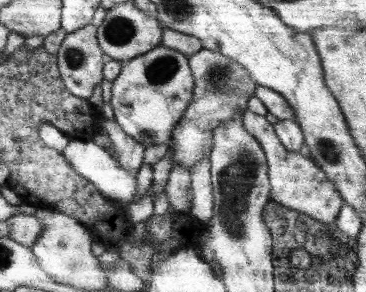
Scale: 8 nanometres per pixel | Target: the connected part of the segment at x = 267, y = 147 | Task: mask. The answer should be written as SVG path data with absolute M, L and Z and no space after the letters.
M247 109L242 114L242 123L243 128L259 142L267 158L270 200L274 200L291 210L304 212L306 215L322 223L333 224L345 202L337 192L336 186L317 167L312 158L305 157L301 151L291 153L291 151L285 148L276 135L274 125L266 117Z

